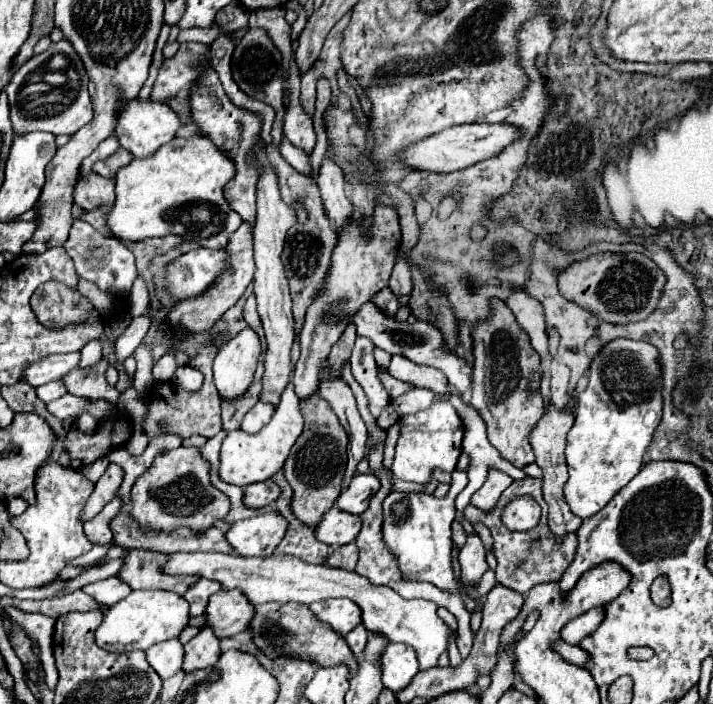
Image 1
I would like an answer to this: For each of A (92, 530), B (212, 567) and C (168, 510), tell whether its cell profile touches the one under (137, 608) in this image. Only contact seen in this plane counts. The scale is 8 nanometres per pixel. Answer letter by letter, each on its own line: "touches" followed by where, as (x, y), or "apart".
A: apart
B: apart
C: apart

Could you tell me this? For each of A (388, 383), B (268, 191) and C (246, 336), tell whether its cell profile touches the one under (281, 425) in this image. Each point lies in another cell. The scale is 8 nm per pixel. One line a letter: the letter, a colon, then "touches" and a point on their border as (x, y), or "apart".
A: apart
B: touches (281, 393)
C: apart

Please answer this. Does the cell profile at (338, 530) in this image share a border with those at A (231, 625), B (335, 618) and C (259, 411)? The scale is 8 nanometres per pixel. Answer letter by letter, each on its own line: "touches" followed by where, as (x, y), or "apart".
A: apart
B: apart
C: apart

